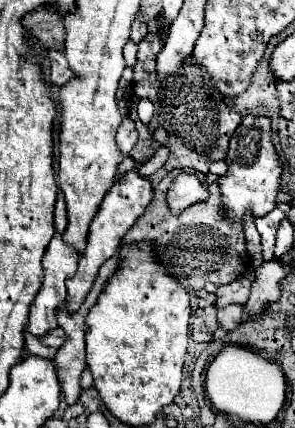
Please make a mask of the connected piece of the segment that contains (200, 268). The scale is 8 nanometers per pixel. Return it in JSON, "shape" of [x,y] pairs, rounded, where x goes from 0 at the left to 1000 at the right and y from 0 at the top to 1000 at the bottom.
{"shape":[[[580,404],[525,442],[519,470],[505,474],[492,498],[458,516],[458,530],[444,530],[424,544],[417,572],[471,568],[471,563],[519,563],[532,572],[525,591],[532,591],[539,610],[566,624],[566,633],[586,638],[593,647],[607,647],[634,671],[654,666],[675,717],[729,713],[729,689],[715,689],[695,675],[695,666],[702,661],[722,661],[729,671],[769,666],[837,638],[844,596],[837,596],[837,577],[831,577],[824,530],[803,516],[776,516],[756,502],[742,428],[702,432],[715,446],[715,465],[702,465],[702,474],[668,474],[661,484],[641,484],[634,493],[620,493],[620,502],[586,507],[566,493],[566,474],[559,474],[559,428],[573,428],[573,423],[586,423]]]}

